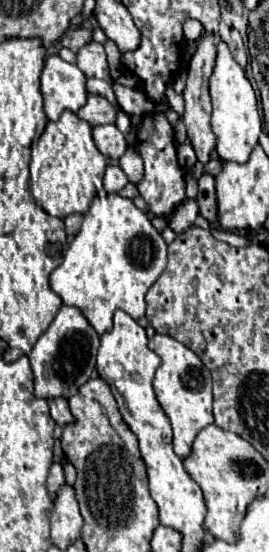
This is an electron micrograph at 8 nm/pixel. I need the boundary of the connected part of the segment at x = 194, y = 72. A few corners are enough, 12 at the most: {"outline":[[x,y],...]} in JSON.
{"outline":[[203,34],[183,92],[187,138],[205,166],[215,150],[209,72],[217,34]]}

